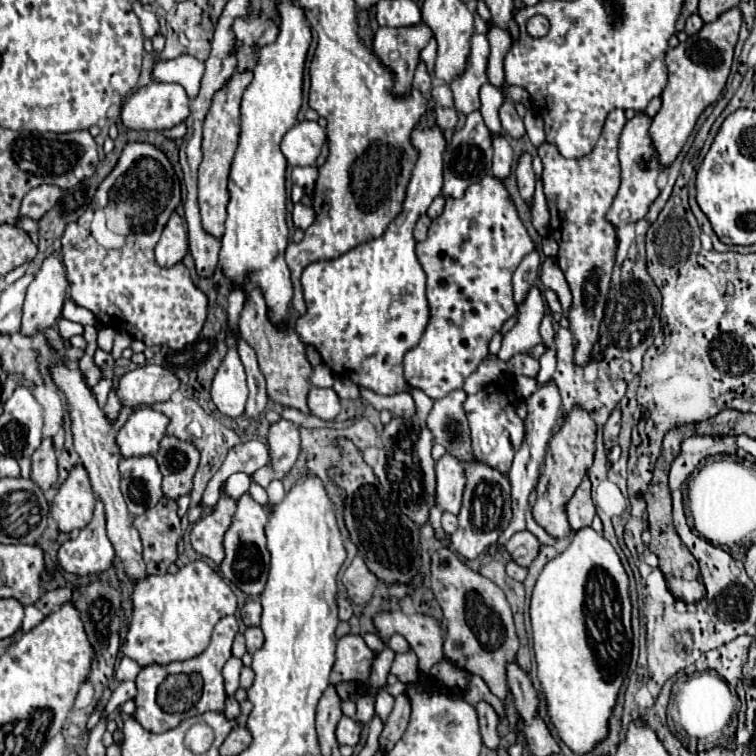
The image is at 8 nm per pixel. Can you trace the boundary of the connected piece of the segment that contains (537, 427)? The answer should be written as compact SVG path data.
M553 381L543 385L543 387L539 387L539 391L535 391L529 399L525 399L525 403L527 403L527 409L529 409L529 415L525 419L525 439L523 439L523 445L519 447L519 451L515 453L511 471L507 475L509 481L511 481L511 487L513 487L513 521L503 533L509 535L509 537L513 533L525 529L527 497L535 489L535 485L539 481L539 469L541 469L543 459L545 459L545 447L547 447L549 437L551 437L551 427L555 425L555 421L557 421L557 417L561 413L561 397L559 397L559 391L557 391Z

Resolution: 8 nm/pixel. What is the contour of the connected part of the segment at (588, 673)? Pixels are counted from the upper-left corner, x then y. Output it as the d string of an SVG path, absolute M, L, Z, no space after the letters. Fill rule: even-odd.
M591 527L579 529L567 549L551 559L537 577L531 595L533 651L547 715L561 741L577 755L593 751L609 733L609 717L631 663L629 579L613 545Z

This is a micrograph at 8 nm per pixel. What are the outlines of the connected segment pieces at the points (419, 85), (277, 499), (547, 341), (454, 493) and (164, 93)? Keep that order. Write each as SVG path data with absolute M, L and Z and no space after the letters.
M423 61L417 65L413 85L415 85L415 89L419 89L425 97L429 97L431 87L433 87L433 75L431 75L431 73L427 73L427 65L423 65Z
M273 481L273 483L267 487L267 493L269 493L269 507L275 507L275 505L281 503L283 497L285 497L283 485L281 485L279 481Z
M547 315L541 323L541 337L543 337L543 345L549 349L554 343L555 331L551 327L551 315Z
M443 455L437 461L435 471L437 471L437 505L457 515L461 509L461 495L465 487L461 461L451 455Z
M149 83L141 89L137 89L129 101L125 101L123 111L121 111L121 121L129 129L157 129L165 131L171 129L179 123L183 123L189 117L189 97L181 85L175 83Z

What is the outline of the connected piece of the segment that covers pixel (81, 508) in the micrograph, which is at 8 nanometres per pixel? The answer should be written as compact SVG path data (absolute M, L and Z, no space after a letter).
M79 463L69 471L67 481L59 487L51 503L51 517L59 531L71 533L75 529L83 529L91 521L93 507L95 493L91 489L87 469L83 469L83 463Z

